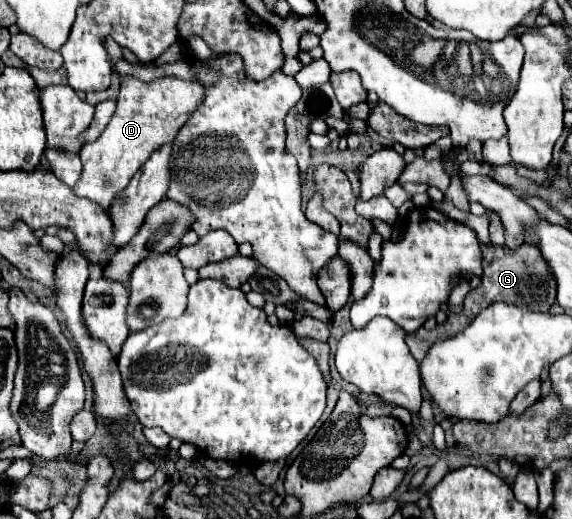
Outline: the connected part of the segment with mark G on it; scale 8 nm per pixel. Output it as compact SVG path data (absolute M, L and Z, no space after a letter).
M522 244L518 250L508 250L504 248L496 248L496 246L482 246L482 254L484 254L484 274L482 274L482 284L476 290L470 290L466 300L464 300L464 310L460 314L448 314L448 320L442 326L436 326L434 330L416 330L412 334L406 334L406 344L410 348L410 354L422 362L422 358L426 356L428 348L436 342L436 340L446 340L456 336L458 332L462 332L484 308L488 308L494 302L516 302L516 304L524 304L530 310L548 310L554 302L556 302L556 280L552 278L552 274L548 274L546 262L540 254L540 250L536 250L536 246L532 244Z

